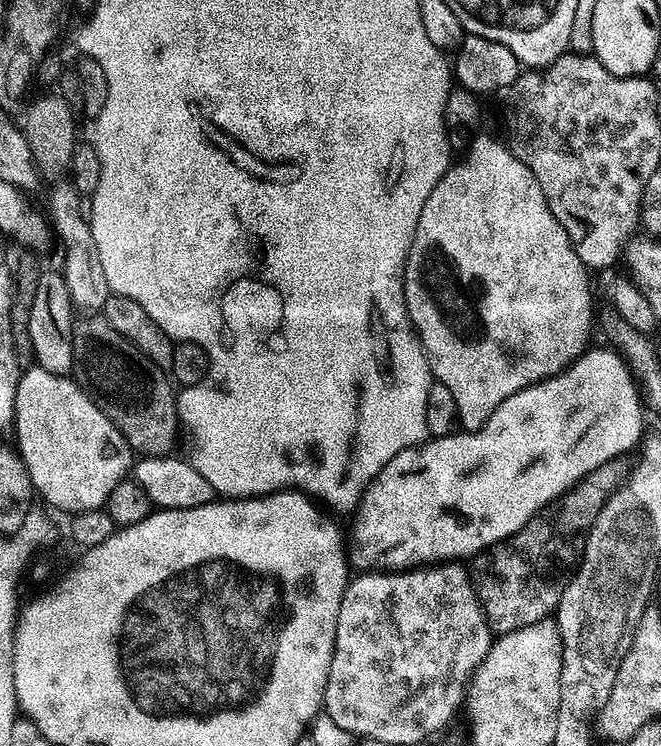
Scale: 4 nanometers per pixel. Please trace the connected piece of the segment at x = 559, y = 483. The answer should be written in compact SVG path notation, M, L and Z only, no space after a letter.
M603 347L586 350L560 375L551 376L548 380L540 380L537 384L531 384L529 388L523 388L510 394L510 398L506 398L502 402L502 406L498 406L498 410L494 410L494 414L490 414L488 421L477 432L457 430L450 436L437 436L415 448L407 448L394 454L394 458L390 458L382 466L382 470L378 470L376 477L366 485L360 503L354 509L354 515L351 517L351 519L353 518L352 544L350 540L351 567L360 568L356 570L364 574L402 572L441 562L464 562L467 561L467 556L479 557L485 550L491 549L493 544L499 544L501 540L514 535L518 529L526 526L526 522L530 522L530 518L534 518L538 512L543 512L552 501L557 500L562 493L573 488L586 474L590 474L590 470L598 470L598 466L623 457L625 455L623 452L630 451L632 447L633 451L641 443L644 432L642 428L645 409L642 407L640 389L636 387L632 371L624 365L624 359L621 358L620 353L611 347Z

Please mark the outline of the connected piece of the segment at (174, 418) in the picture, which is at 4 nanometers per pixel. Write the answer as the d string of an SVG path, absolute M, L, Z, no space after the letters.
M84 314L84 316L75 321L72 326L72 371L77 384L84 389L85 392L91 394L92 401L105 412L110 418L110 422L119 430L126 438L128 445L132 447L133 453L143 454L144 456L163 456L173 451L172 443L176 440L176 424L178 428L178 413L176 410L177 393L172 392L174 389L173 381L170 379L169 373L163 368L159 368L156 363L142 350L138 350L138 346L134 346L122 334L118 334L118 330L110 324L103 314Z

